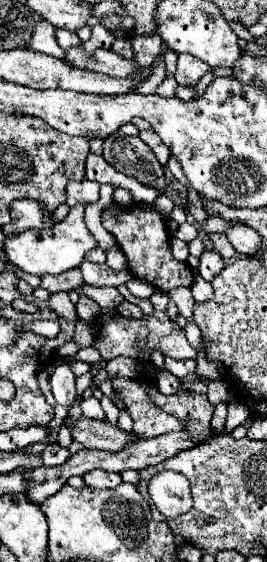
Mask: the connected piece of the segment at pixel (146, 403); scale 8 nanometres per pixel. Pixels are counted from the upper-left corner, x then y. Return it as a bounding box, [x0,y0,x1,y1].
[112,378,182,438]

